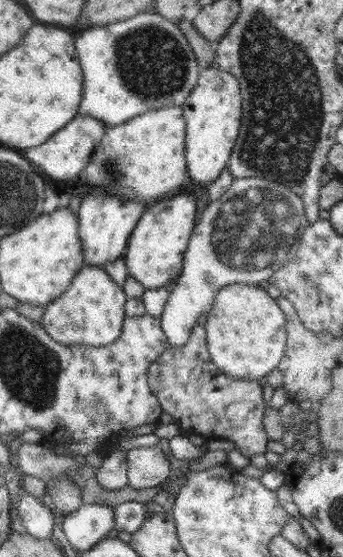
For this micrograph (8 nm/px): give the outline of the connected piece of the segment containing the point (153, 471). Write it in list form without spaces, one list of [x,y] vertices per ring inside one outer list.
[[[158,445],[126,451],[127,484],[135,489],[152,488],[170,477],[170,462]]]

